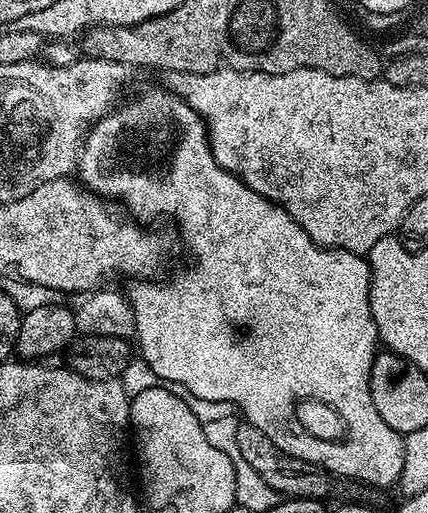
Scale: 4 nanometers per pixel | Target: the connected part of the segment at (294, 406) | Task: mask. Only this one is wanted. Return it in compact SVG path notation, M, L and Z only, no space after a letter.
M154 89L151 93L120 106L114 115L110 113L93 122L80 146L76 166L77 180L89 192L111 202L123 201L126 204L125 212L131 218L142 223L154 223L157 217L171 217L178 224L177 236L180 241L182 236L182 241L190 252L190 266L180 270L167 285L161 285L161 280L158 279L138 279L131 284L134 286L128 289L130 306L134 312L136 345L138 349L142 348L141 360L148 363L159 382L168 381L171 386L183 384L192 395L212 400L227 400L228 403L234 404L249 425L264 431L264 435L268 435L268 439L272 439L272 443L277 449L284 451L284 455L304 459L309 465L317 465L338 479L351 477L351 482L375 485L378 489L386 489L389 485L397 486L404 467L406 443L403 434L392 431L392 427L388 427L388 423L380 419L380 414L370 398L370 368L374 366L376 356L374 345L377 346L379 340L370 306L369 260L361 253L349 253L343 249L327 249L324 245L317 245L302 230L302 225L296 223L292 215L288 215L288 211L284 211L276 202L264 199L264 195L252 191L252 187L245 185L236 174L222 169L210 150L206 122L181 97L163 89Z

